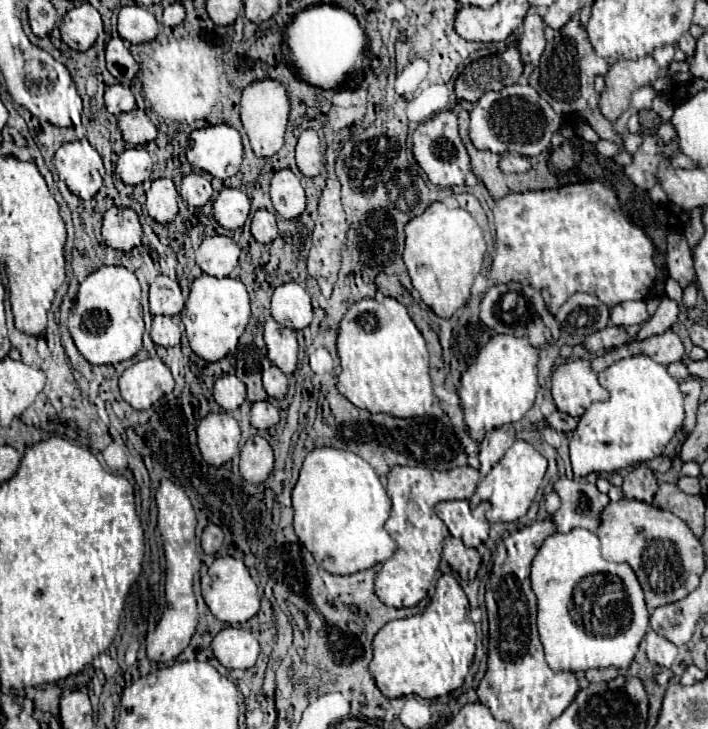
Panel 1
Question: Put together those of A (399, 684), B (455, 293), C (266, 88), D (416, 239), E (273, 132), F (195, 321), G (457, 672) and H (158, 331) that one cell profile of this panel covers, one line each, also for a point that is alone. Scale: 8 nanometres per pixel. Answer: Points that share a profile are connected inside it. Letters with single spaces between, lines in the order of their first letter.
A G
B D
C E
F
H

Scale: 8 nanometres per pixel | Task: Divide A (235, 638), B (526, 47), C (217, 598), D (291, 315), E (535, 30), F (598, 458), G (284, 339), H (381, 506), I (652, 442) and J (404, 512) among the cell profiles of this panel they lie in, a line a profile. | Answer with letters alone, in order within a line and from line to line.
A
B E
C
D
F I
G
H
J

